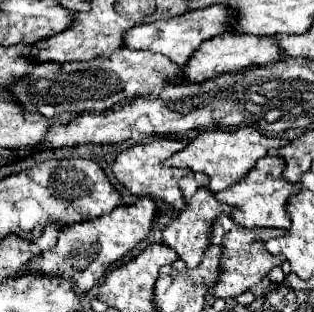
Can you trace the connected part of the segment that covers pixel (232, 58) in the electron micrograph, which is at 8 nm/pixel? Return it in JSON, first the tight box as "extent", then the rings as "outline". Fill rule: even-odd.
{"extent":[184,33,284,83],"outline":[[[226,33],[220,35],[216,39],[204,41],[200,45],[200,49],[192,55],[192,59],[188,61],[188,65],[184,67],[184,79],[190,83],[204,83],[208,79],[214,79],[216,75],[222,73],[232,73],[232,71],[242,71],[244,67],[252,67],[252,65],[264,65],[264,63],[272,63],[272,61],[280,61],[284,59],[284,53],[276,47],[276,37],[254,37],[254,35],[240,35],[240,33]]]}

